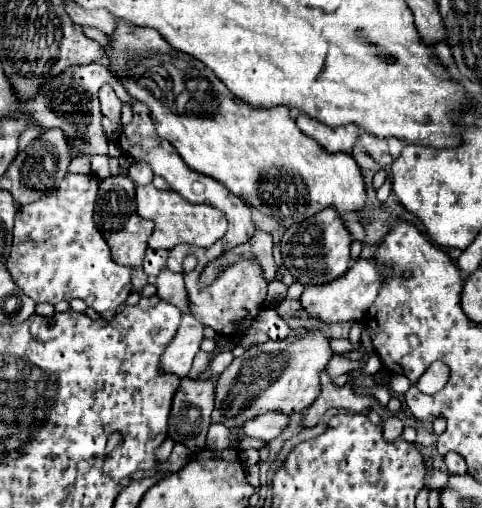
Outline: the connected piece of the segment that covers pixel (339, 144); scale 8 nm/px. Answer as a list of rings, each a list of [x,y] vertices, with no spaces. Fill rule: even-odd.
[[[300,114],[296,124],[306,136],[314,138],[328,152],[350,152],[358,134],[360,134],[360,128],[356,124],[332,128],[332,126],[326,126],[306,114]]]

